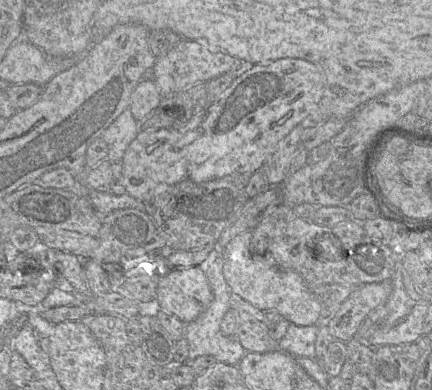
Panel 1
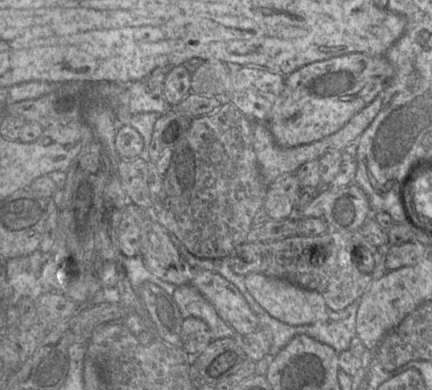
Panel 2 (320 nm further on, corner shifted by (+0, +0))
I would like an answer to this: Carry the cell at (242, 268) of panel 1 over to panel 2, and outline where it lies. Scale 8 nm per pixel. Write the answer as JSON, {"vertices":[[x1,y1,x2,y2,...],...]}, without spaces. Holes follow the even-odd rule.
{"vertices":[[250,273,245,285,256,302,273,318,290,326,302,326,317,322,327,310,323,296,314,290,296,285,288,280]]}

